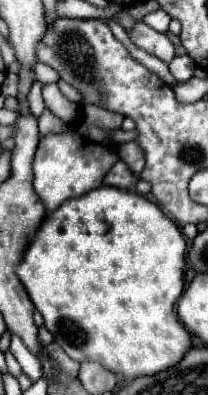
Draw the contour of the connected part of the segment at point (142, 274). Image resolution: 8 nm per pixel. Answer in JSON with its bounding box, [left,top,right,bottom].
[16,185,192,379]

